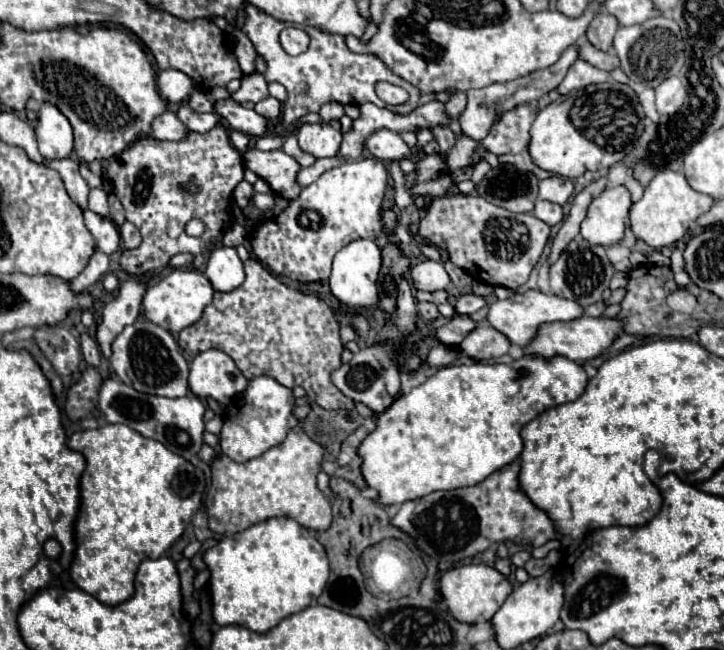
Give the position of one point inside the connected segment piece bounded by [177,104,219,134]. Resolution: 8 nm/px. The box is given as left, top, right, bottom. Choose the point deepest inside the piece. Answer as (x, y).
(201, 123)

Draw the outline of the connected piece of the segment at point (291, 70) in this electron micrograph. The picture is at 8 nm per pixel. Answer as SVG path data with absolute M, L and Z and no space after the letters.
M245 4L245 16L247 16L247 22L243 26L243 32L253 42L257 54L267 62L265 80L267 82L279 82L287 90L285 114L283 114L283 120L277 126L273 126L273 130L271 130L273 136L285 136L285 134L291 132L291 128L293 128L293 132L297 132L299 126L301 126L299 120L309 112L319 112L319 108L325 102L339 102L339 104L373 102L375 106L385 108L387 104L383 100L379 100L379 96L375 94L375 84L381 82L381 80L405 88L409 92L409 96L411 96L409 102L403 104L403 106L395 106L395 108L389 106L391 112L411 114L419 106L421 92L415 86L411 86L409 82L403 82L403 78L399 78L397 74L387 70L387 66L383 66L383 62L379 62L379 58L369 56L369 54L353 54L353 52L349 52L349 48L345 46L343 36L323 32L323 30L319 30L315 26L305 26L307 34L311 36L309 50L303 52L301 56L289 56L279 44L279 32L289 24L277 22L275 18L271 18L269 14L263 14L259 8L255 8L251 4Z

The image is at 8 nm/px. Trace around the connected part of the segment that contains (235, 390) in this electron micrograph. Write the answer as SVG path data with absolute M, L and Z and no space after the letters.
M205 350L191 362L189 388L199 398L215 398L229 404L247 388L245 376L221 350Z

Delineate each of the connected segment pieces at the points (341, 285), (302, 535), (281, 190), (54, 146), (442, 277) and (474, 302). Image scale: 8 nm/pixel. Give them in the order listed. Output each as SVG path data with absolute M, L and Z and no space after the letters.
M355 240L339 250L333 258L333 268L329 276L329 286L333 296L347 308L363 312L369 306L377 306L379 292L377 292L377 276L381 268L381 250L371 240Z
M285 516L221 538L217 546L205 550L203 562L211 572L213 620L219 626L239 624L255 632L267 632L283 618L311 606L311 594L323 592L330 573L325 548L307 528Z
M247 150L243 154L245 166L251 168L259 178L263 178L275 194L283 194L283 198L293 200L299 196L301 186L297 182L297 172L301 166L297 164L295 158L285 154L283 150Z
M41 104L35 134L43 158L65 158L73 150L73 128L55 104Z
M423 260L411 268L411 280L417 290L445 290L449 286L449 274L445 272L443 264L433 260Z
M461 294L457 304L455 304L455 310L457 310L457 314L473 314L473 312L477 312L483 306L485 306L485 298L483 296Z

